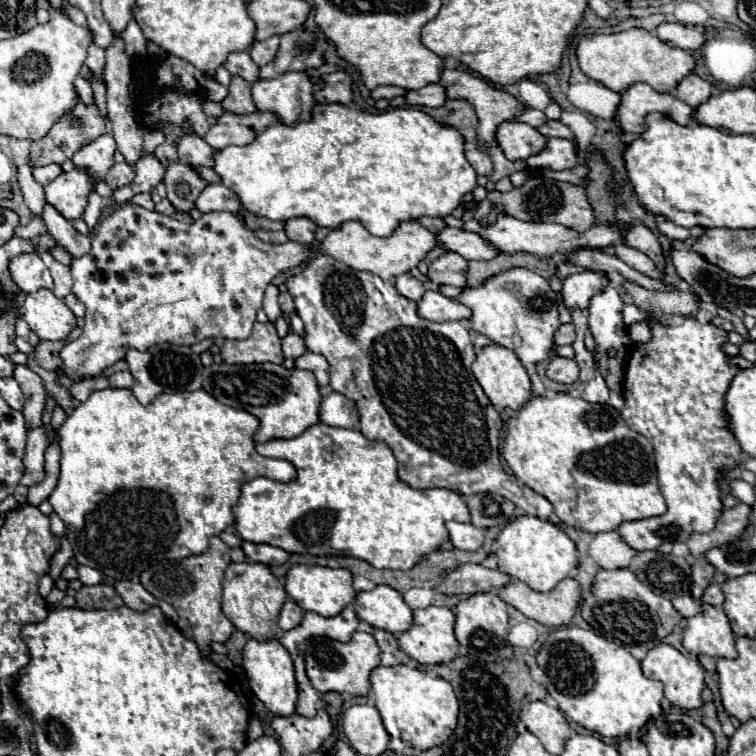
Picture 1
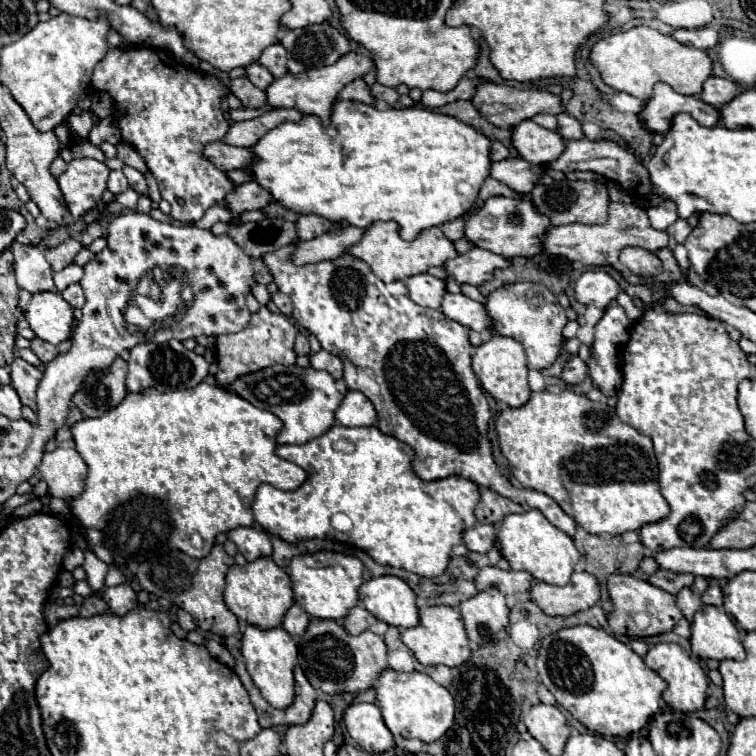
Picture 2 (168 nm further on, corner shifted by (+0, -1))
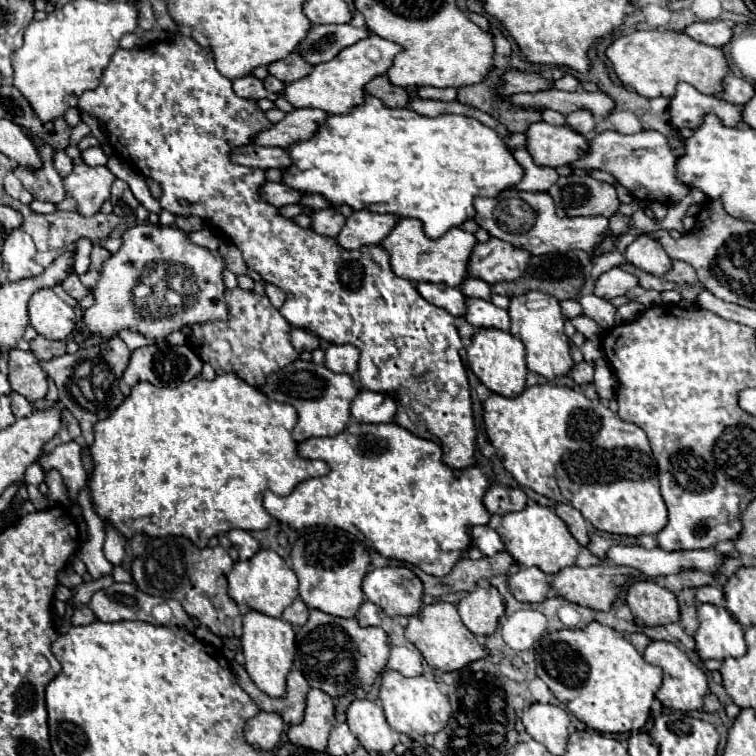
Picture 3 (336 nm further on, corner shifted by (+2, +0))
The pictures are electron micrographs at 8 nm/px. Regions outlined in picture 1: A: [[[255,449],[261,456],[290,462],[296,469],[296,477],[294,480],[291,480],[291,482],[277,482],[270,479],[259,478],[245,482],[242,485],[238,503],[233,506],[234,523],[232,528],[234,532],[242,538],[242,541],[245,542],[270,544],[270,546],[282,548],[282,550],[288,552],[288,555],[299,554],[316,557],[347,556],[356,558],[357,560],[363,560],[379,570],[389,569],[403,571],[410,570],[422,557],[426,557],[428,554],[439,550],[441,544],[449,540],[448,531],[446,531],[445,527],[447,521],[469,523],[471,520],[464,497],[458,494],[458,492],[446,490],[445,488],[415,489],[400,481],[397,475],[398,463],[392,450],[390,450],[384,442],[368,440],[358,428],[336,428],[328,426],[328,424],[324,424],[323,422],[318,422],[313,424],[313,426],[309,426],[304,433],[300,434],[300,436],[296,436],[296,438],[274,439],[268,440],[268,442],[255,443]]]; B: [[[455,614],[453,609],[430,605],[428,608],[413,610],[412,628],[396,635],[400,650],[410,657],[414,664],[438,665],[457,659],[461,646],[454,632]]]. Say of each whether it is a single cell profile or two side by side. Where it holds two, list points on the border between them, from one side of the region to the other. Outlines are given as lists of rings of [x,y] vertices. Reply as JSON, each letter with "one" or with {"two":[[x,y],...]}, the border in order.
{"A":"one","B":"one"}

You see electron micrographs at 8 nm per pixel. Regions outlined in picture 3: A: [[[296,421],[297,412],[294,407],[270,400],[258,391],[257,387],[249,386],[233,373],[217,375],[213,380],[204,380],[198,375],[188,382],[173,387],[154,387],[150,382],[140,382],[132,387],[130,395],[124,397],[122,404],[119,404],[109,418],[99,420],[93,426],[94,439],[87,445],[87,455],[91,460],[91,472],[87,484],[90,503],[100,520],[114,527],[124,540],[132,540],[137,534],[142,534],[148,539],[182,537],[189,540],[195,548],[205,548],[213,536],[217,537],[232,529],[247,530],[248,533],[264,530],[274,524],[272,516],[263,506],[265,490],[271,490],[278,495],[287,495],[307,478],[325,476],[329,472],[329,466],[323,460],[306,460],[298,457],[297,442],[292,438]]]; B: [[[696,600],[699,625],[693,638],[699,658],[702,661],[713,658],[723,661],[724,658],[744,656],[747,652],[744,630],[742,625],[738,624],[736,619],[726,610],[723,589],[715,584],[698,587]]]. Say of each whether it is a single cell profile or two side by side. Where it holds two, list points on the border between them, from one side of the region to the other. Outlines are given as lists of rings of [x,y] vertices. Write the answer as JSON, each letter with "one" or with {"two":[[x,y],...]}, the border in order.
{"A":"one","B":{"two":[[697,605],[704,602],[724,605]]}}

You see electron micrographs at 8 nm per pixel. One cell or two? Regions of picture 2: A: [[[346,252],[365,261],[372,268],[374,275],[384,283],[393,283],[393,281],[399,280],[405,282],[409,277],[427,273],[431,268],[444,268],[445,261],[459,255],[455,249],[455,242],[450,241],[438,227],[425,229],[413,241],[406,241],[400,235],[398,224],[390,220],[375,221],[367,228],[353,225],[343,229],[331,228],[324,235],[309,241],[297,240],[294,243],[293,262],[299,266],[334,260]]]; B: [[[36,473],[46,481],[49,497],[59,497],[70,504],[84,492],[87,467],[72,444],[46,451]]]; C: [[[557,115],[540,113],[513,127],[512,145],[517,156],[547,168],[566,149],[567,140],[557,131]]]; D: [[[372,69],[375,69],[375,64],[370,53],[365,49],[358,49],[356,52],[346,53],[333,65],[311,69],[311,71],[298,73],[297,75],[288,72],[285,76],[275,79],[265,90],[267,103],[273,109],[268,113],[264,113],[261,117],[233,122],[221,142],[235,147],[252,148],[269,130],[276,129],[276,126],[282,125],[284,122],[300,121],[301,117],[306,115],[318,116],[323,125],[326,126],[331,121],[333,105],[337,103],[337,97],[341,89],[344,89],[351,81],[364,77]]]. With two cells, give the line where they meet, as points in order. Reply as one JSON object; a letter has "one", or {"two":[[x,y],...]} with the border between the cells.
{"A":{"two":[[367,228],[359,241],[346,251]]},"B":"one","C":{"two":[[530,120],[546,128],[556,130]]},"D":{"two":[[273,108],[297,108],[305,115]]}}

